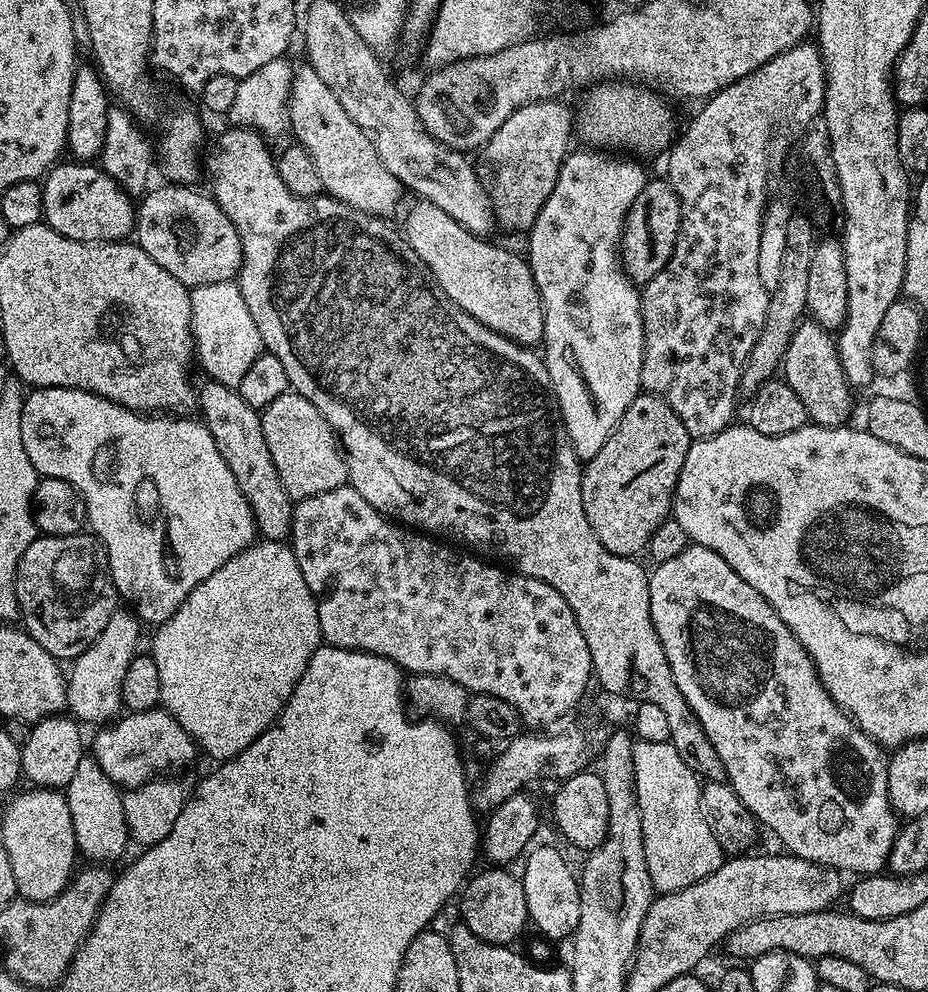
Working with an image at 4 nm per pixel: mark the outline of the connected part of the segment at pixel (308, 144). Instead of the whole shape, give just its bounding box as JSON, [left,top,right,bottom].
[288,66,402,218]

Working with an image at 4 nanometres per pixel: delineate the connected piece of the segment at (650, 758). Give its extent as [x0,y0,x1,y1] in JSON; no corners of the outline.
[634,742,726,893]

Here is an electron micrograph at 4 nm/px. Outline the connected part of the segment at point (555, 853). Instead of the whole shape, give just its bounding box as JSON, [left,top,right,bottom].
[520,845,581,942]

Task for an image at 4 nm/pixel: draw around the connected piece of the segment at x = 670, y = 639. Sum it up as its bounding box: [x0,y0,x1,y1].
[648,544,898,877]

